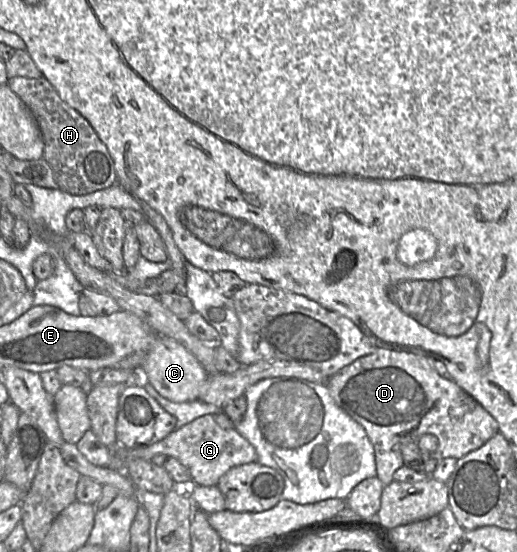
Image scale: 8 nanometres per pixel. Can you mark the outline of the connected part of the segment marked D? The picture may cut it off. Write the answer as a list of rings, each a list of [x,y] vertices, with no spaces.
[[[378,348],[331,376],[327,386],[336,405],[365,429],[374,448],[377,477],[384,485],[390,484],[394,472],[404,465],[401,443],[416,443],[420,435],[431,434],[437,438],[437,447],[433,453],[423,454],[424,460],[460,459],[480,448],[498,432],[496,420],[453,380],[441,377],[425,354]]]

